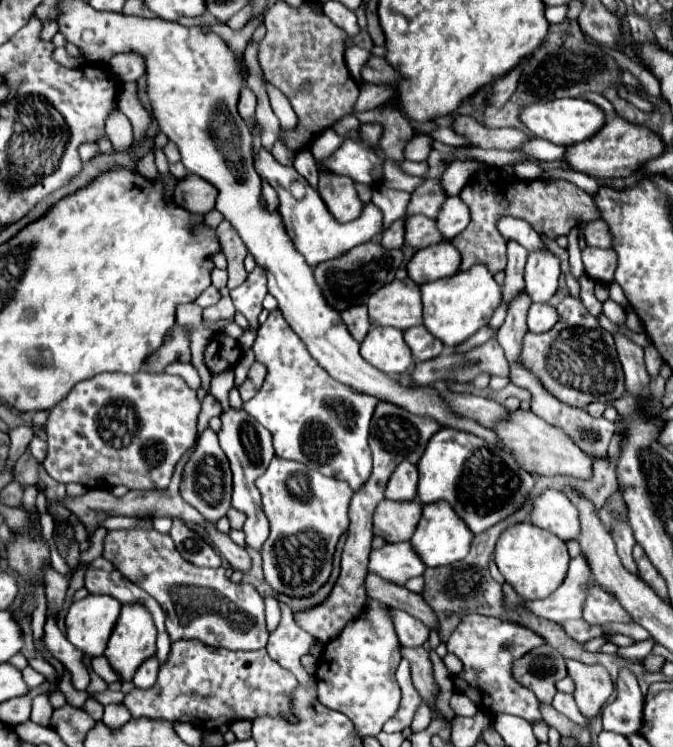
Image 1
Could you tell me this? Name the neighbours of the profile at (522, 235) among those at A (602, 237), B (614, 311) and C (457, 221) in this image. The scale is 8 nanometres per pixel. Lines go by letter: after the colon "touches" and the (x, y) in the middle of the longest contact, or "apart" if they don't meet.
A: apart
B: apart
C: apart

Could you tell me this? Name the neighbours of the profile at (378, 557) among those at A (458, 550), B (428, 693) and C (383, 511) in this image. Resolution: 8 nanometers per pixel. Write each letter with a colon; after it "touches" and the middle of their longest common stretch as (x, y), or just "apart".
A: touches (416, 554)
B: apart
C: touches (395, 542)

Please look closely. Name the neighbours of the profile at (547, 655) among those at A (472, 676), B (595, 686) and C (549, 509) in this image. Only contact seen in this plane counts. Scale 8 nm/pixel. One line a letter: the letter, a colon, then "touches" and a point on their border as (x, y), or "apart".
A: touches (518, 680)
B: touches (566, 667)
C: apart

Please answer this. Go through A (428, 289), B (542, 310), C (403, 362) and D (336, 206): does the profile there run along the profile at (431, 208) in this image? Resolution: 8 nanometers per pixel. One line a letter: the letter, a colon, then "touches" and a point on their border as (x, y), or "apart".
A: apart
B: apart
C: apart
D: apart

